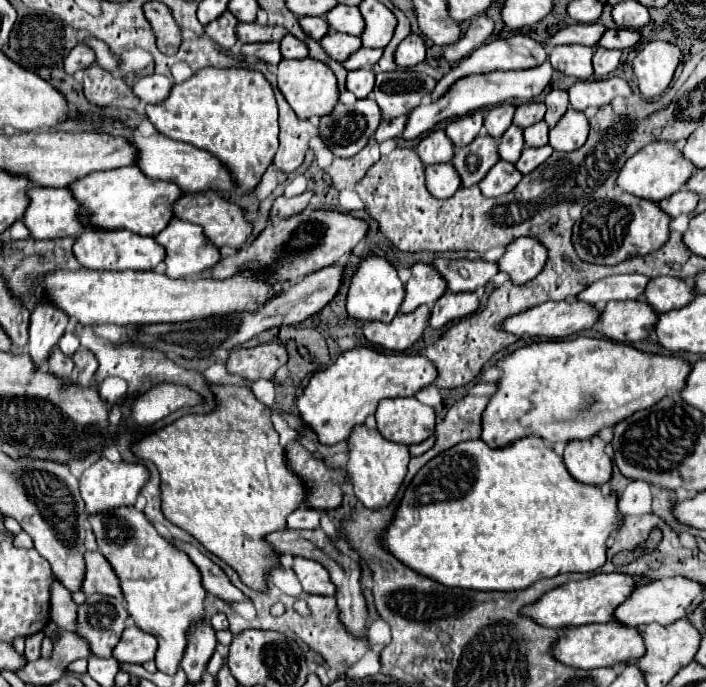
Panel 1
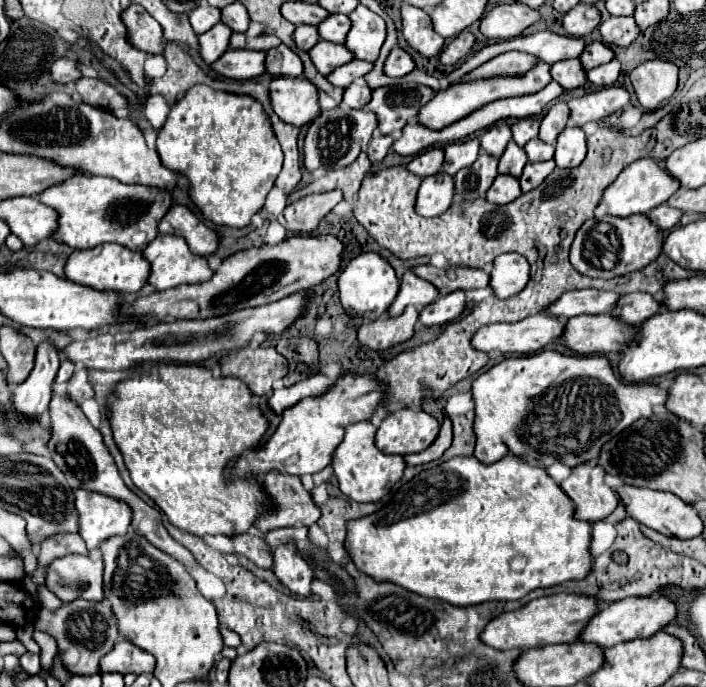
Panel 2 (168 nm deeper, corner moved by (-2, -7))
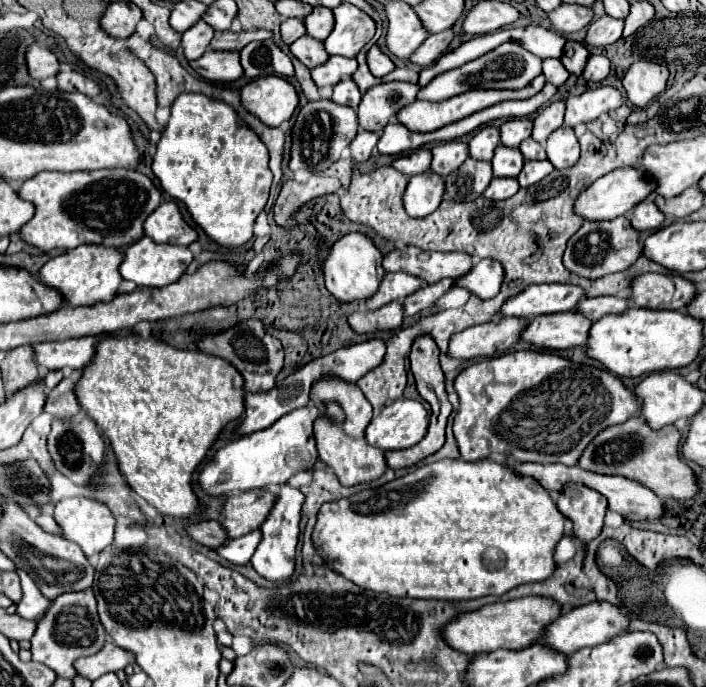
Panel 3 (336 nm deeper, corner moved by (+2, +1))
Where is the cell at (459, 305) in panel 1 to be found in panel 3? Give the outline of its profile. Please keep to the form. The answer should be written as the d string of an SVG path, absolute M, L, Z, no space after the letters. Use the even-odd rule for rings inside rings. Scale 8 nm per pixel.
M446 278L446 280L440 280L440 282L434 282L434 284L424 284L420 290L416 290L414 294L410 294L406 300L404 300L404 314L406 316L412 316L424 308L430 308L442 294L446 294L448 290L452 288L452 280Z

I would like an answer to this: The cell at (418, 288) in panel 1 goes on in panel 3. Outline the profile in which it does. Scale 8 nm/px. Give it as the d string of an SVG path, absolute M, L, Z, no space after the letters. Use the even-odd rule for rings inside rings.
M388 272L382 278L378 292L374 296L370 296L370 300L366 300L366 308L376 310L392 300L404 300L406 296L416 292L420 286L422 286L422 280L418 280L406 272Z

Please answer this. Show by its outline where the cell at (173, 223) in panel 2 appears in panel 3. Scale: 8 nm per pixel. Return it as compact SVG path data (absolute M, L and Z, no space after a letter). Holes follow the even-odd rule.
M162 202L144 222L144 234L156 244L180 244L188 246L196 240L196 232L182 220L182 214L174 202Z

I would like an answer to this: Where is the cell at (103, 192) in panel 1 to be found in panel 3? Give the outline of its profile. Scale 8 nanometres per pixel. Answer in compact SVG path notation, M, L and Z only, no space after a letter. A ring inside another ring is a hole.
M110 168L110 170L92 170L92 172L40 172L34 178L26 180L18 188L18 196L30 204L34 204L36 214L28 220L18 232L28 246L34 246L42 252L50 252L52 248L70 250L80 244L96 244L116 248L120 244L130 244L144 236L144 220L158 208L162 202L160 190L152 184L152 180L138 170L126 168Z

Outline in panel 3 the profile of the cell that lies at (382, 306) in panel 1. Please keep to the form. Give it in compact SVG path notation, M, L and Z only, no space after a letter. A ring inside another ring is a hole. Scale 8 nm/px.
M350 232L346 236L342 236L340 240L336 240L330 248L328 258L322 264L322 272L324 272L324 280L326 280L326 288L328 292L338 298L340 302L354 302L354 300L366 300L370 298L384 276L384 268L382 268L382 254L380 250L374 246L372 238L360 234L360 232Z

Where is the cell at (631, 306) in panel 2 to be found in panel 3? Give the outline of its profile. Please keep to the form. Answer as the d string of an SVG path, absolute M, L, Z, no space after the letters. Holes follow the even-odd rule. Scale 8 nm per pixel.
M596 296L596 298L582 298L576 304L576 312L582 312L590 322L600 320L606 314L620 314L628 308L628 298L616 298L616 296Z

